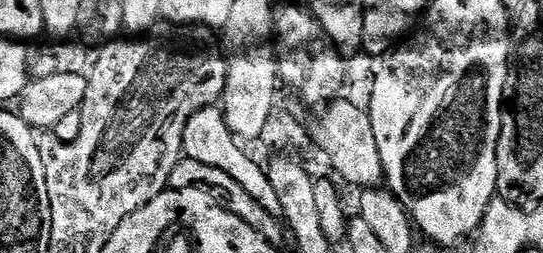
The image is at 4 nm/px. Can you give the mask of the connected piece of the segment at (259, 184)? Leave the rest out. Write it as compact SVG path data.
M218 105L197 112L189 120L189 124L185 124L183 153L200 164L221 169L226 175L237 180L238 184L241 184L241 188L245 188L245 192L249 192L249 196L253 196L253 200L257 200L257 204L261 204L261 208L265 208L273 215L282 215L277 192L273 192L273 184L269 184L267 171L249 160L240 139L236 138L231 133L231 129L227 127L227 122L223 119L223 111Z

